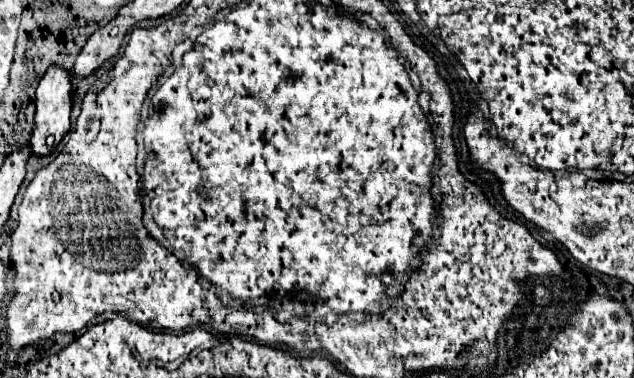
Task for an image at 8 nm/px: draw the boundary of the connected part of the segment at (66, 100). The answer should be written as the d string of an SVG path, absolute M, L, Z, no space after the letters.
M53 64L47 74L41 78L39 86L37 86L37 112L35 112L35 128L31 134L31 150L35 154L49 154L49 146L47 146L47 138L55 138L53 142L59 144L63 134L69 130L71 126L71 108L73 108L73 86L71 86L71 78L73 74L69 70L65 70L63 66Z

